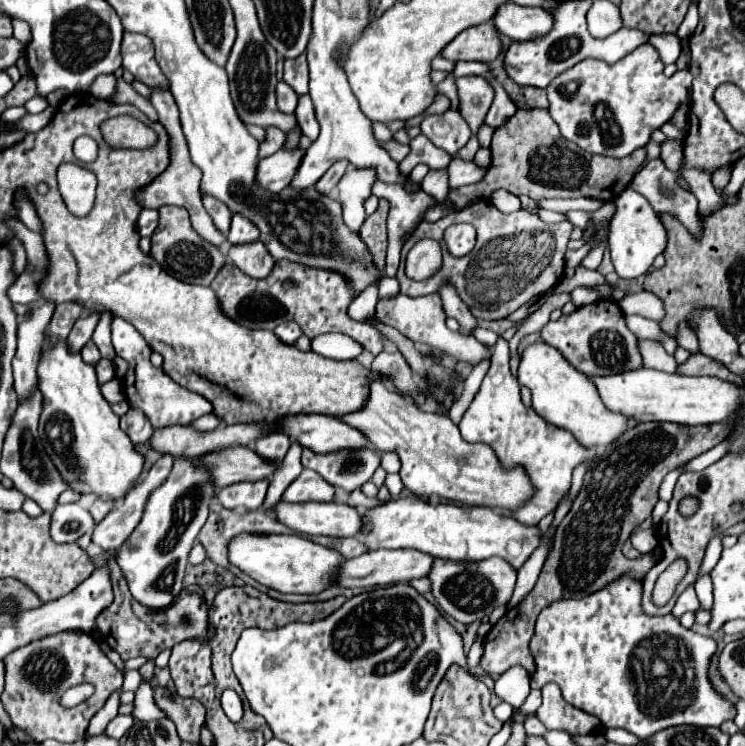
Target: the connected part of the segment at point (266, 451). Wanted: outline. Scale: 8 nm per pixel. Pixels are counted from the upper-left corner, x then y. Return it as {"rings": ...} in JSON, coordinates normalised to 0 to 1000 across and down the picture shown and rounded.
{"rings":[[[360,582],[344,590],[341,603],[357,617],[379,617],[389,601],[389,587],[381,582]]]}

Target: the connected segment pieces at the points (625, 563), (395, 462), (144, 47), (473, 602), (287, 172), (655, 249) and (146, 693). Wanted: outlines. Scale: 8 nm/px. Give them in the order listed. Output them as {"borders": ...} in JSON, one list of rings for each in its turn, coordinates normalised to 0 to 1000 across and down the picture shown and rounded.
{"borders":[[[[859,566],[803,609],[787,630],[784,651],[770,668],[765,686],[746,710],[744,737],[736,745],[717,791],[693,815],[682,818],[652,850],[650,877],[644,885],[647,898],[658,906],[671,906],[687,893],[701,893],[714,906],[719,895],[709,861],[717,850],[719,826],[733,812],[746,804],[792,799],[832,772],[864,777],[881,752],[874,741],[852,751],[838,748],[838,727],[846,721],[851,708],[872,694],[883,673],[883,651],[891,638],[966,595],[974,582],[977,568],[907,571],[902,566]]],[[[515,606],[510,625],[513,625],[518,633],[534,633],[534,630],[537,630],[537,617],[534,617],[534,611],[532,611],[529,606]]],[[[166,46],[164,54],[164,88],[191,107],[196,115],[220,115],[226,121],[226,107],[215,97],[215,88],[207,80],[204,54],[191,46]]],[[[585,748],[574,769],[574,775],[580,777],[580,796],[585,799],[588,812],[620,836],[647,831],[660,823],[660,815],[679,812],[687,802],[693,772],[695,767],[674,748],[655,748],[650,753],[601,753]]],[[[400,198],[400,201],[373,201],[370,206],[349,214],[344,249],[365,260],[373,260],[395,239],[405,209],[408,209],[408,201]]],[[[840,252],[838,260],[832,260],[824,268],[824,273],[827,284],[819,298],[819,316],[816,316],[821,354],[832,373],[856,373],[870,365],[878,346],[894,332],[894,308],[883,295],[883,287],[875,282],[875,276],[870,276],[870,268],[862,260],[851,257],[848,252]]],[[[191,914],[191,920],[183,928],[183,938],[180,941],[183,941],[183,949],[180,949],[177,960],[183,965],[199,968],[199,965],[217,965],[217,962],[223,962],[223,957],[207,941],[207,936],[201,930],[201,917],[199,914]]]]}

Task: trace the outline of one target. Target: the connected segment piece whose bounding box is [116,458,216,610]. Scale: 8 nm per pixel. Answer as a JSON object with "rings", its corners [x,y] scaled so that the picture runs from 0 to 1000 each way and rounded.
{"rings":[[[236,614],[228,638],[215,649],[196,673],[193,692],[172,724],[158,735],[156,753],[172,780],[177,799],[204,818],[223,815],[244,791],[252,743],[263,716],[279,694],[279,681],[290,665],[285,635],[274,625],[263,625],[268,614]]]}

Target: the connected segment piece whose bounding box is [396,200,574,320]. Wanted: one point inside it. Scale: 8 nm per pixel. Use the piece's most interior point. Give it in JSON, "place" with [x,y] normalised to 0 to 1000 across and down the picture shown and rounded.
{"place":[677,322]}

